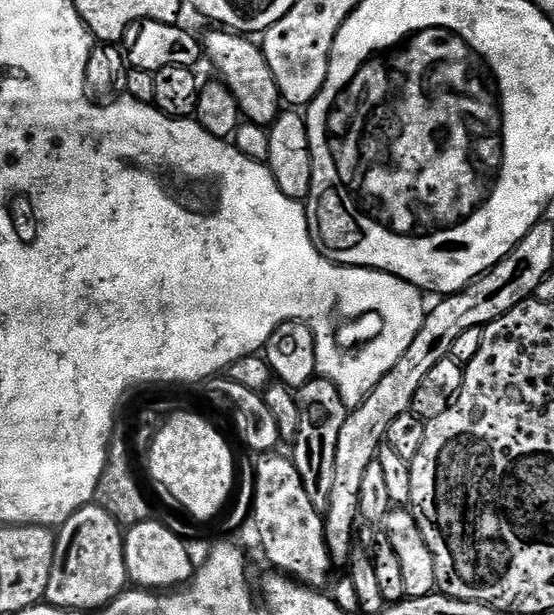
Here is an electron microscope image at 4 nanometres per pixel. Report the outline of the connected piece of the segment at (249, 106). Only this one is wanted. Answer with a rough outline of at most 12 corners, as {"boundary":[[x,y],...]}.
{"boundary":[[229,29],[201,40],[249,122],[269,128],[284,100],[261,46]]}

